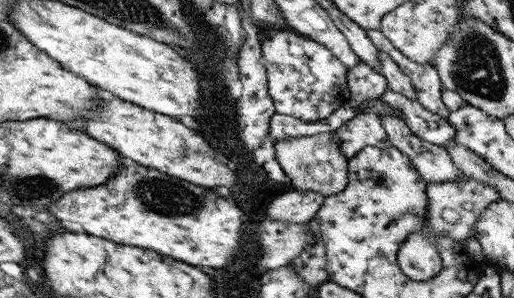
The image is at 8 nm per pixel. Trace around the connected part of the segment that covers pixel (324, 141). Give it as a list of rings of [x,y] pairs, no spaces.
[[[324,132],[276,143],[274,146],[276,160],[278,160],[284,174],[289,178],[289,182],[294,184],[296,189],[332,197],[346,188],[349,181],[347,173],[349,158],[346,158],[340,151],[340,143],[336,141],[334,134],[336,132]]]

